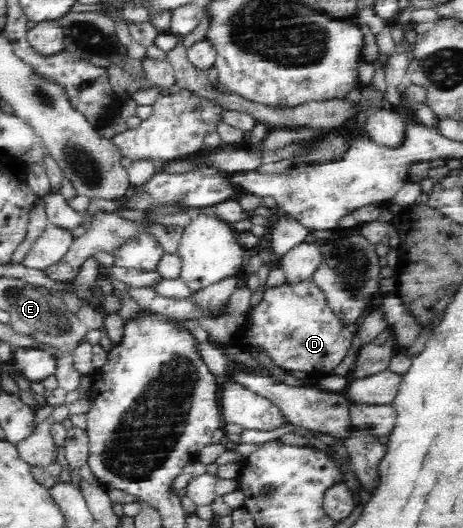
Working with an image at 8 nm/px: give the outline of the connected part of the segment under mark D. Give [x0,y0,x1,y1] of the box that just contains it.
[232,278,354,378]

